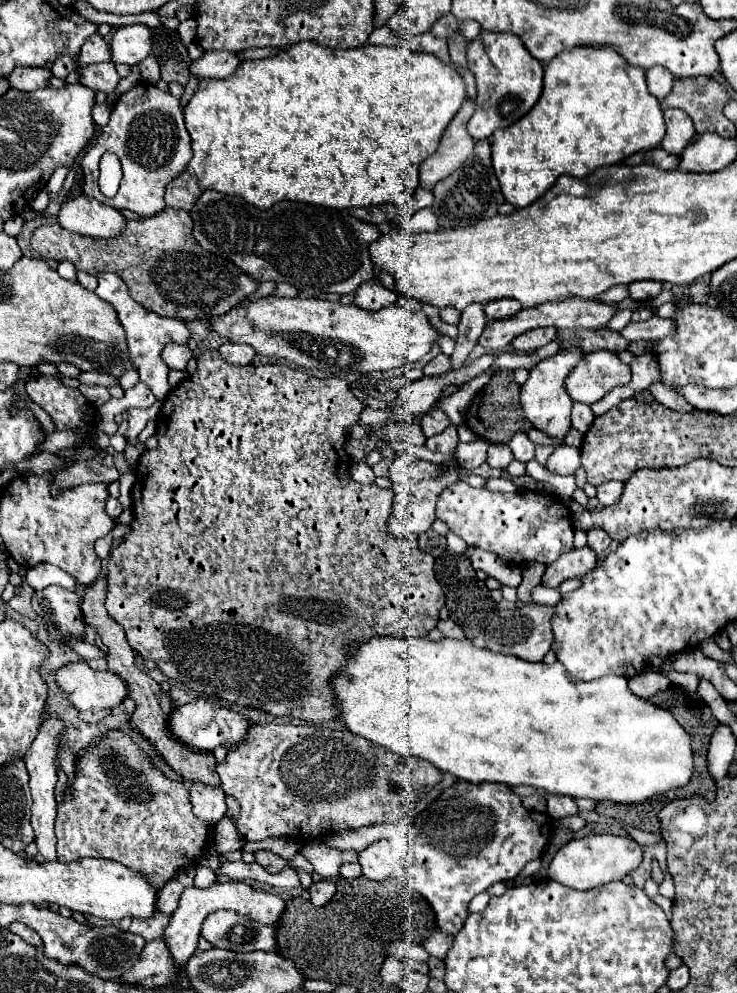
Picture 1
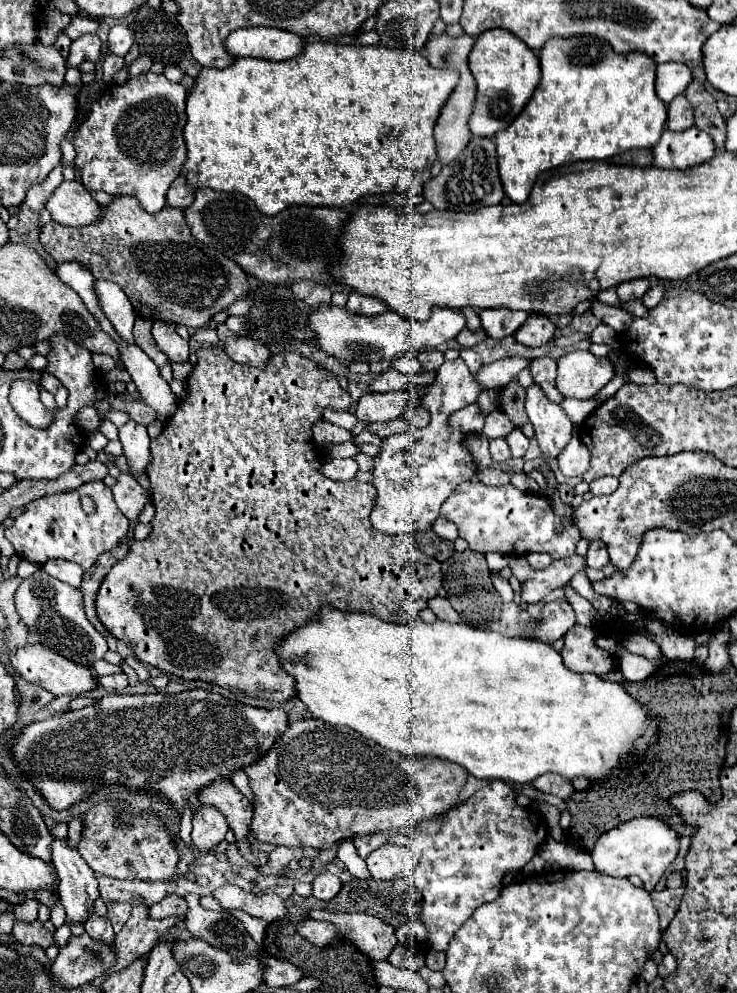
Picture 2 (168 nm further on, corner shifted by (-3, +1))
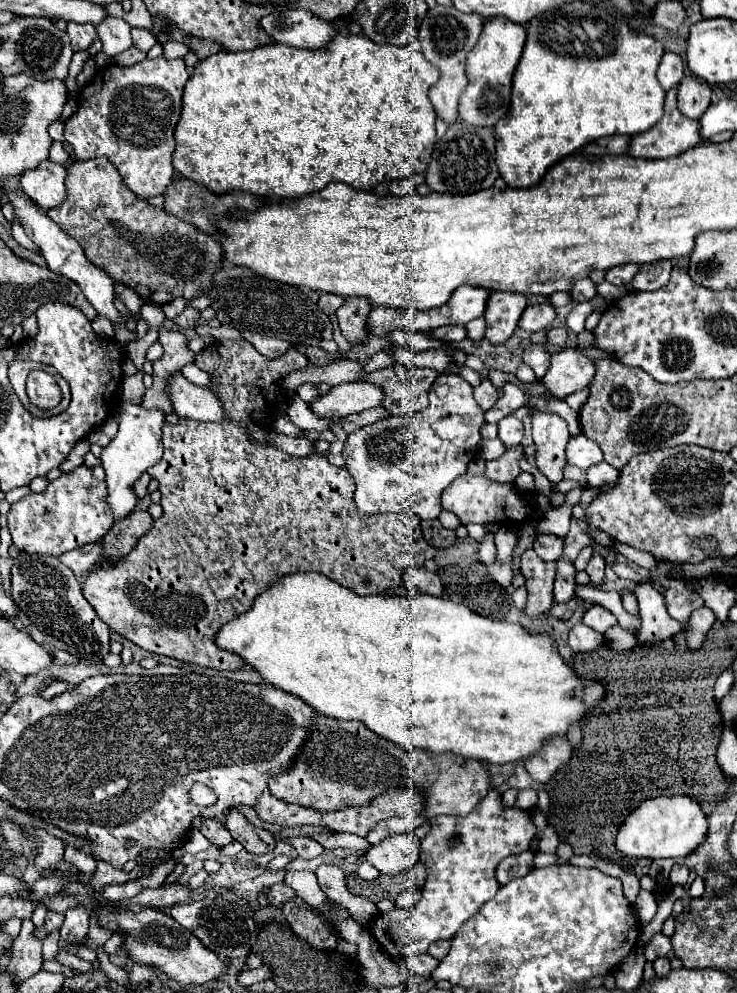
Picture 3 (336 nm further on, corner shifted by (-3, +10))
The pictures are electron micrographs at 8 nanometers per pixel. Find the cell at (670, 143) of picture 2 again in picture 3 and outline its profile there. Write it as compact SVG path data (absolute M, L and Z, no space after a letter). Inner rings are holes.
M679 84L667 93L663 119L647 133L631 137L629 155L645 159L667 159L703 143L699 121L683 117L675 105L678 87Z

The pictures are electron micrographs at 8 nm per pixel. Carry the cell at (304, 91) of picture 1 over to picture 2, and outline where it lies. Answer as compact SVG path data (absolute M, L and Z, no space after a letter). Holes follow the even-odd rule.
M315 42L307 44L305 52L283 62L271 62L261 58L237 58L229 68L203 68L195 78L193 88L187 96L187 124L183 130L187 160L183 164L183 174L191 188L213 188L223 192L239 192L249 196L255 206L267 214L275 216L287 206L337 206L345 208L361 196L383 194L383 192L405 192L419 196L423 184L431 178L431 166L435 162L435 120L453 92L459 80L457 70L437 70L427 64L427 58L411 50L389 50L383 46L359 46L359 44L331 44Z

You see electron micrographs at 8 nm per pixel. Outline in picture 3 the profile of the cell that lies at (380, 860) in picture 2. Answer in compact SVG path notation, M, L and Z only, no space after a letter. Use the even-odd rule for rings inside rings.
M413 833L389 835L379 845L367 849L365 859L383 875L395 875L409 869L421 857L419 839Z

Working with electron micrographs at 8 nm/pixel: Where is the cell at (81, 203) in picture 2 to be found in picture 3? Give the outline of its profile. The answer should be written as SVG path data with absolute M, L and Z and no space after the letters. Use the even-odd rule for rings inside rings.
M43 161L39 169L23 173L21 185L25 195L29 195L41 209L49 211L59 207L67 199L67 169L53 161Z

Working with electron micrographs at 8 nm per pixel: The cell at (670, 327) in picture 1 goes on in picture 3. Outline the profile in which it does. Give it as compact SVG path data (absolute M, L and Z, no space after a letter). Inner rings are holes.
M587 277L587 281L579 281L579 285L575 285L575 289L571 289L571 295L575 299L575 303L579 301L591 301L597 295L597 285Z

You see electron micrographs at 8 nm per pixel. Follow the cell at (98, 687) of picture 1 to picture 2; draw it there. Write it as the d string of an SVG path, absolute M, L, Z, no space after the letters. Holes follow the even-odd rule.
M33 644L33 646L23 646L23 648L17 648L11 652L9 656L9 664L11 668L25 680L33 682L33 684L39 684L41 688L45 688L47 692L55 694L55 696L61 696L61 694L69 694L69 696L79 696L81 692L87 692L91 688L95 688L95 678L93 678L93 672L85 666L79 666L59 654L55 654L53 650L49 648L43 648L41 644Z

